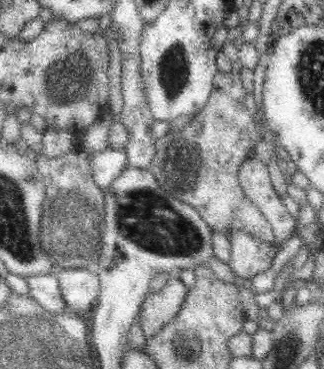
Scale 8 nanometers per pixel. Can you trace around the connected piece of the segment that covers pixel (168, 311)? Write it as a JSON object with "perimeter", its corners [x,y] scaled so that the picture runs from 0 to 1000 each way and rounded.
{"perimeter":[[[531,734],[494,789],[448,797],[423,864],[454,919],[469,919],[537,867],[574,810],[583,780],[556,759],[552,743],[552,734]]]}

